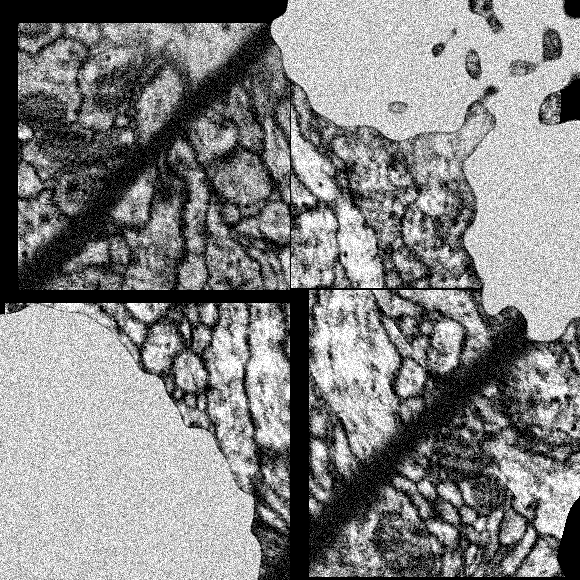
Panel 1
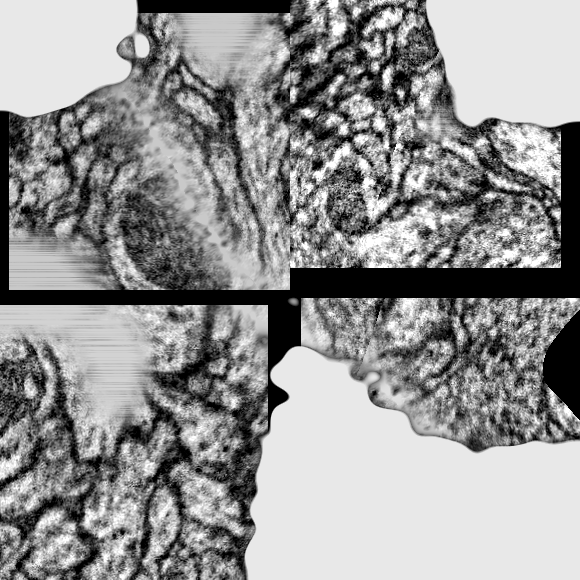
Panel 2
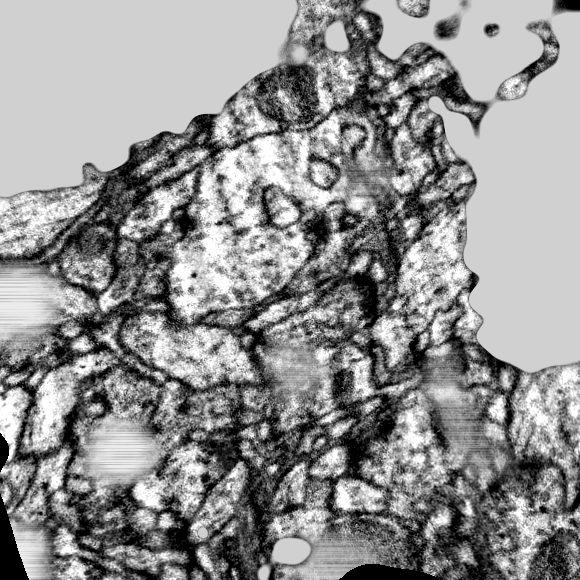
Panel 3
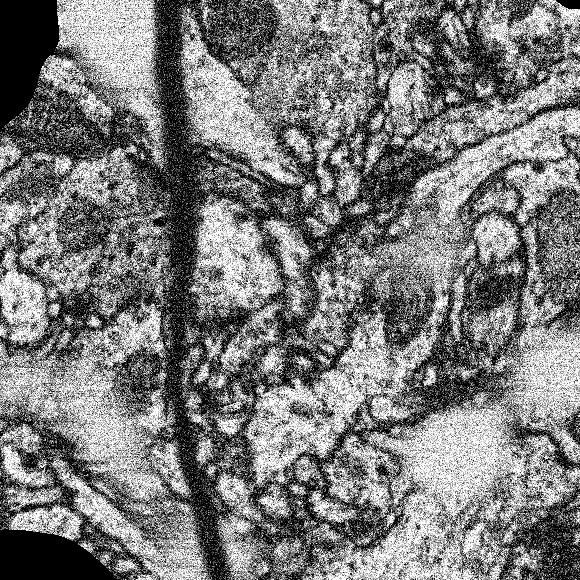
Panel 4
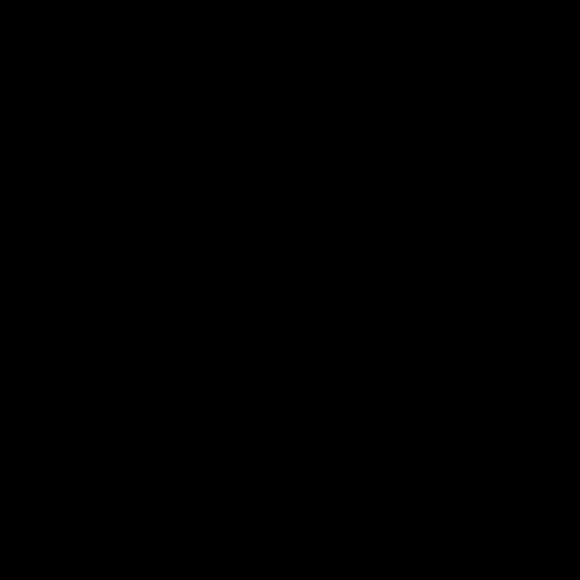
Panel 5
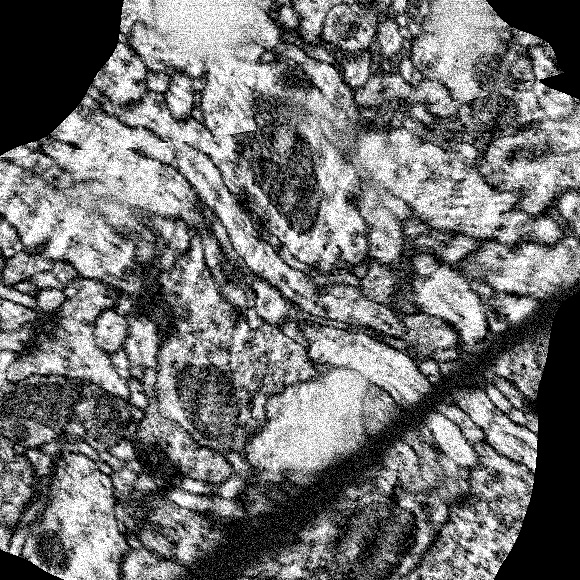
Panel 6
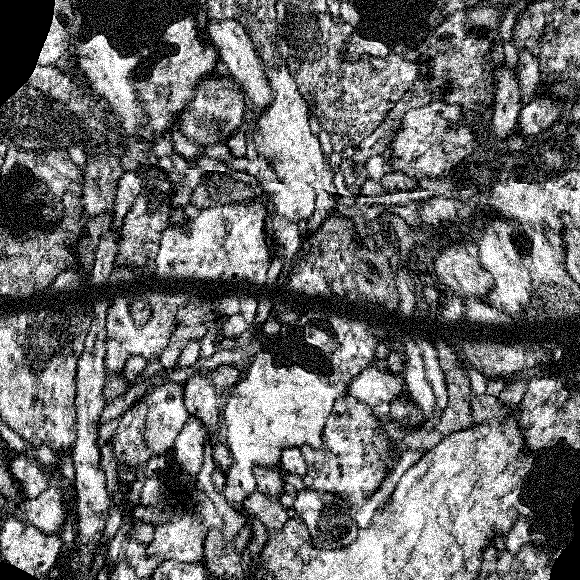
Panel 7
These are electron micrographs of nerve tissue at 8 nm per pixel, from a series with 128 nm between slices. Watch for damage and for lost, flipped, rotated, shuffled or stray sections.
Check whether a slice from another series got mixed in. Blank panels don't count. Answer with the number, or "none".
none

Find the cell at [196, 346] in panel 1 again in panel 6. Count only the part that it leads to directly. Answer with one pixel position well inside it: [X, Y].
[157, 83]

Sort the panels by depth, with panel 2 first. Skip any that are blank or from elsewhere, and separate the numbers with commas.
2, 6, 1, 3, 7, 4

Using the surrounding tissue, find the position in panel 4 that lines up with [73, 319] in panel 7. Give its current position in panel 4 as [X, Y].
[159, 368]

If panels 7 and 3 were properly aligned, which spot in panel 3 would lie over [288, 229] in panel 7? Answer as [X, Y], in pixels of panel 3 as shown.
[226, 329]

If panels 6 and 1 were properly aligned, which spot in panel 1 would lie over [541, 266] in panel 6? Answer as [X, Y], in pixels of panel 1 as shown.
[170, 206]

